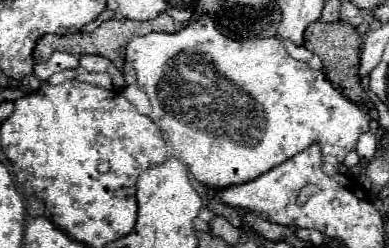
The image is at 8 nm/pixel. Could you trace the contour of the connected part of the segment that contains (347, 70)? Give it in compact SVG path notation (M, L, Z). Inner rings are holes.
M338 20L338 22L332 22L332 24L324 24L324 22L312 22L306 30L306 36L304 36L304 46L318 54L324 62L324 72L326 76L330 78L330 82L346 96L350 98L352 102L360 102L364 98L364 88L360 84L360 72L358 72L358 66L360 66L360 48L362 48L362 36L358 34L358 30L344 22L344 20Z

